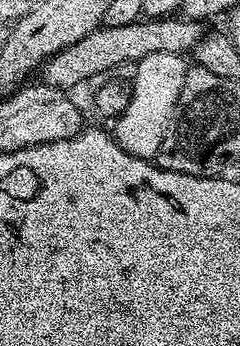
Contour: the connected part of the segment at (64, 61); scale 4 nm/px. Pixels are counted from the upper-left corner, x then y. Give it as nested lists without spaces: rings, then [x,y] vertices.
[[[142,18],[127,26],[104,26],[91,34],[79,38],[71,46],[59,50],[50,56],[39,69],[39,76],[52,88],[73,90],[76,84],[89,80],[92,76],[104,77],[112,68],[121,68],[124,64],[136,65],[138,60],[147,58],[147,54],[182,54],[192,53],[193,47],[201,41],[203,28],[196,20],[184,18]]]

